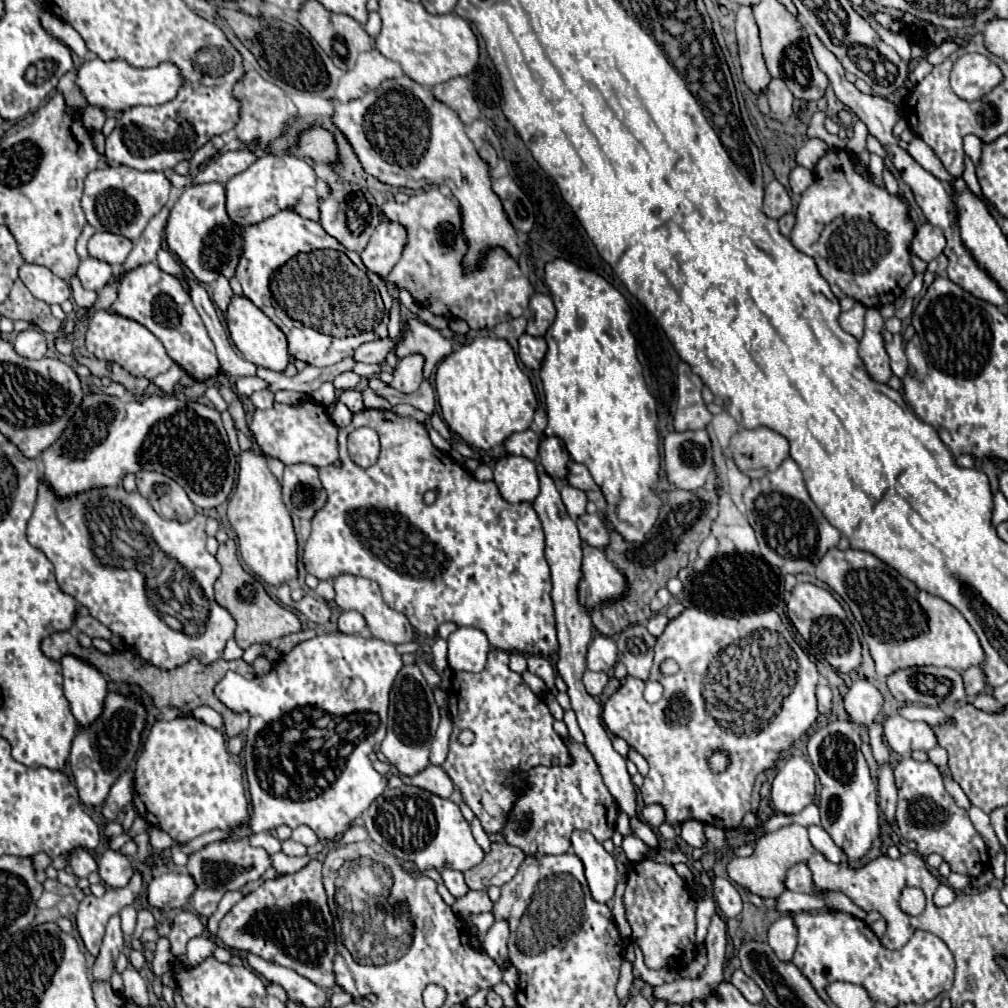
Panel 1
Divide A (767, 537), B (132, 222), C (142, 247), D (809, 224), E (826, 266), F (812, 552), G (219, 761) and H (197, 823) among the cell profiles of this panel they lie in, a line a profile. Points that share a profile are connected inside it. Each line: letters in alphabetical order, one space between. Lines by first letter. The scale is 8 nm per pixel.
A F
B
C
D E
G H

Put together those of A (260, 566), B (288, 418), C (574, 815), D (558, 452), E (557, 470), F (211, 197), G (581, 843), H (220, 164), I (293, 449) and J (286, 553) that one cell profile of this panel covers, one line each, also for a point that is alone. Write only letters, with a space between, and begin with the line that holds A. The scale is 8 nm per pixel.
A J
B I
C
D E
F
G
H

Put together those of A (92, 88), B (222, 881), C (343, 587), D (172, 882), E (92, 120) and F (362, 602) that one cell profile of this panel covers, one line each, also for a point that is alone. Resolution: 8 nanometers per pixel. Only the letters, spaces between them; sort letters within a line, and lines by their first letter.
A
B
C F
D
E

